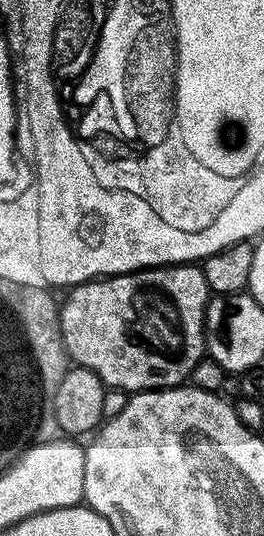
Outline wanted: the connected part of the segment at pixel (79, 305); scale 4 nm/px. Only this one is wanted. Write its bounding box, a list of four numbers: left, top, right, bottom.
[60,266,210,394]

